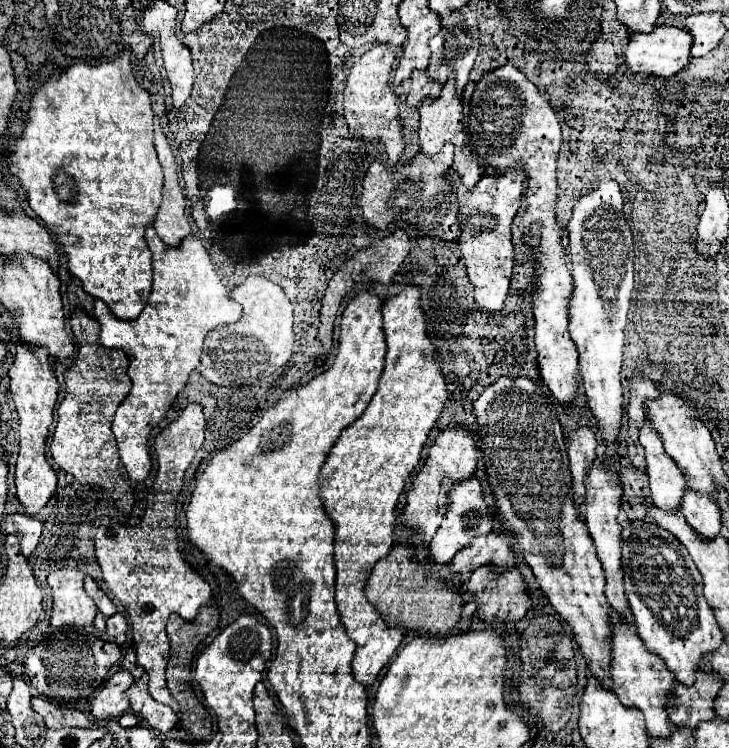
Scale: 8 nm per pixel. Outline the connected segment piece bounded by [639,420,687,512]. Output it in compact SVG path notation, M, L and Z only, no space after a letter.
M649 420L641 428L639 442L645 448L647 476L651 482L651 502L665 512L681 510L681 500L687 488L685 476L677 462L669 458L669 454L665 454L661 438L657 438Z

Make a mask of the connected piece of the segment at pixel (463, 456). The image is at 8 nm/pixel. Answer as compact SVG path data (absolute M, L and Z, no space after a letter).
M449 426L445 428L429 448L427 460L417 472L417 478L413 482L413 488L407 494L407 506L403 512L405 522L409 524L409 530L417 532L423 540L431 540L437 528L441 526L441 518L445 516L447 506L439 506L439 492L441 482L447 478L451 482L457 482L461 478L469 478L475 472L477 466L477 446L473 440L473 432L465 426Z

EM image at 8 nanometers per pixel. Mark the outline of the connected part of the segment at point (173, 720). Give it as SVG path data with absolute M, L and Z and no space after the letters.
M143 674L127 692L125 696L131 702L131 710L133 714L137 714L149 728L153 728L155 732L169 732L171 728L175 728L177 724L177 714L167 706L157 702L155 698L151 698L151 694L147 692L147 682L149 682L149 674Z

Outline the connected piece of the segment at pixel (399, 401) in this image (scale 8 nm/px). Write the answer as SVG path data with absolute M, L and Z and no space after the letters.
M405 286L383 306L387 356L379 390L365 414L341 432L321 470L321 496L329 518L335 522L337 564L337 608L341 624L357 644L353 676L371 686L381 668L403 642L405 628L389 626L365 596L365 584L375 562L385 558L393 546L395 510L411 472L419 464L423 444L447 400L447 378L443 376L437 346L427 336L426 320L417 286Z

